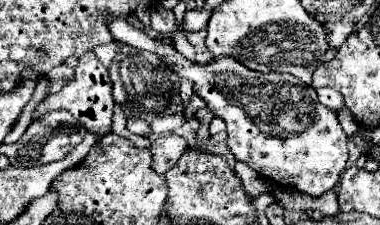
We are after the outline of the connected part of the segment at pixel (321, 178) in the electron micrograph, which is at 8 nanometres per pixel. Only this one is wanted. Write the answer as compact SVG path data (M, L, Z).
M110 20L110 32L116 40L134 46L138 50L148 50L154 52L156 56L164 58L174 70L194 82L194 92L206 100L206 106L226 122L228 130L228 148L236 156L236 160L248 164L252 170L256 170L260 176L270 178L282 186L292 186L300 192L320 196L328 190L332 190L346 166L348 160L348 136L342 130L338 116L322 106L316 98L314 88L306 86L298 78L290 74L278 74L278 72L256 72L246 68L244 64L238 64L236 60L212 60L210 64L192 64L186 58L182 58L176 50L172 50L166 44L156 44L150 36L146 36L142 30L130 26L126 20Z

